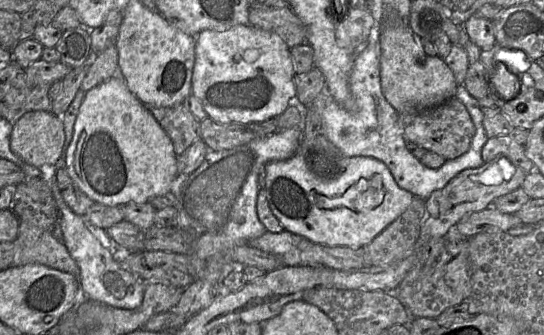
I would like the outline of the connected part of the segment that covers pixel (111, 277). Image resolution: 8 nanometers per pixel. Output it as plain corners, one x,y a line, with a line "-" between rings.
80,88
69,107
61,115
65,133
65,142
59,161
55,166
42,166
39,169
43,175
42,180
51,188
57,204
58,222
62,232
62,243
65,245
71,257
79,267
80,275
78,282
82,295
88,300
106,304
114,308
133,310
139,307
142,303
144,293
143,280
121,266
119,263
119,257
123,255
115,253
109,247
111,243
105,235
105,230
90,227
83,217
75,214
67,206
56,183
55,174
57,169
64,168
66,149
73,139
74,123
83,101
84,94
85,93

